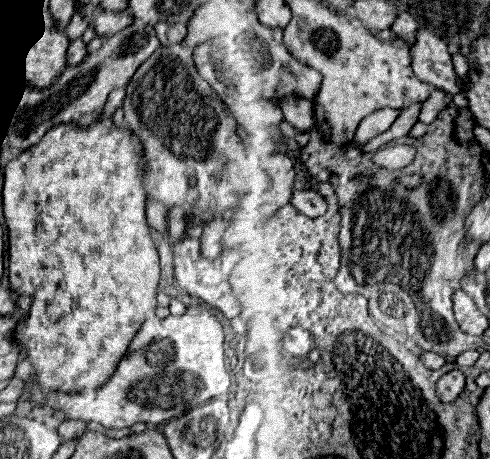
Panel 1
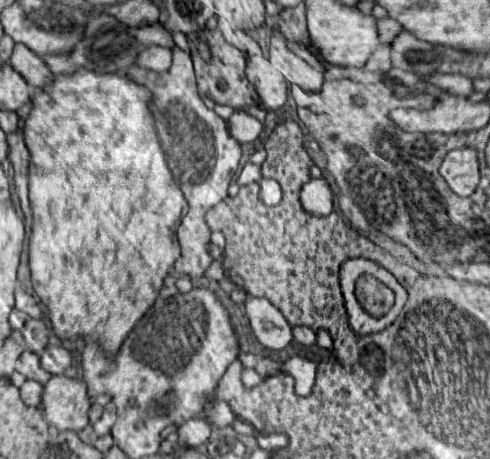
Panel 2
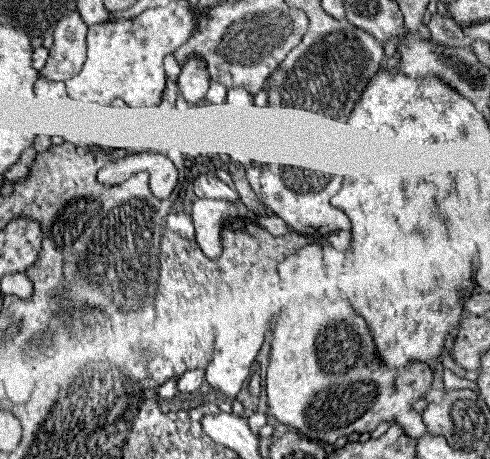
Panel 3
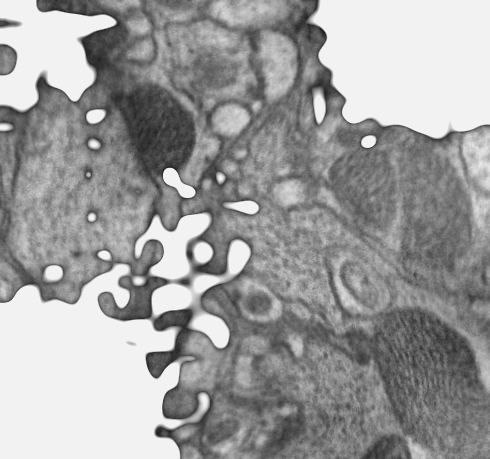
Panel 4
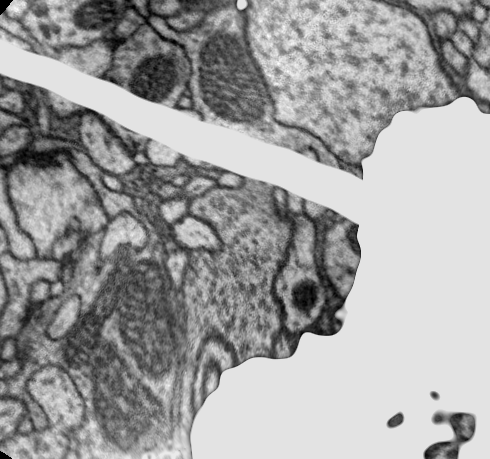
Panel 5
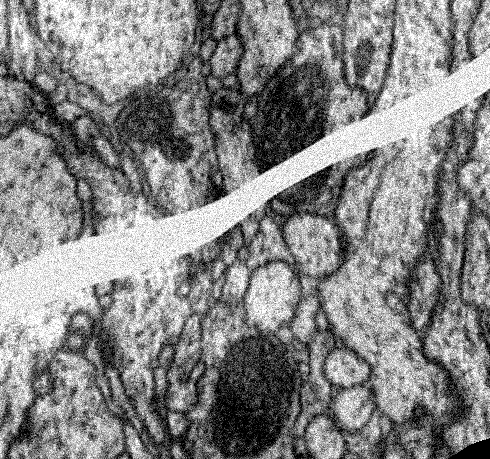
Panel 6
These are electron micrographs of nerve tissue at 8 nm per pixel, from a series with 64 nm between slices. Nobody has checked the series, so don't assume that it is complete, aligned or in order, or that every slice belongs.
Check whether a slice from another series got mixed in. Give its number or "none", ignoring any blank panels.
6

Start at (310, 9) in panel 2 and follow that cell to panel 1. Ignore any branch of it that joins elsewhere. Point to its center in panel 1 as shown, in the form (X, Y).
(361, 74)

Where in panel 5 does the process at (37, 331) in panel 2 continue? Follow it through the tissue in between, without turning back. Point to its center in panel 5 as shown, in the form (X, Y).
(450, 56)

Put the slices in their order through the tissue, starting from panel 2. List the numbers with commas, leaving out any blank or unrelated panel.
2, 4, 5, 3, 1

